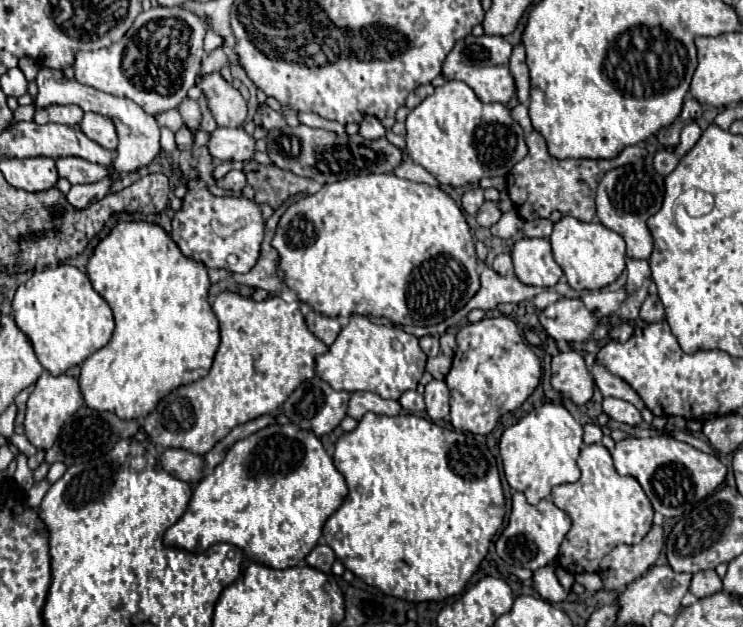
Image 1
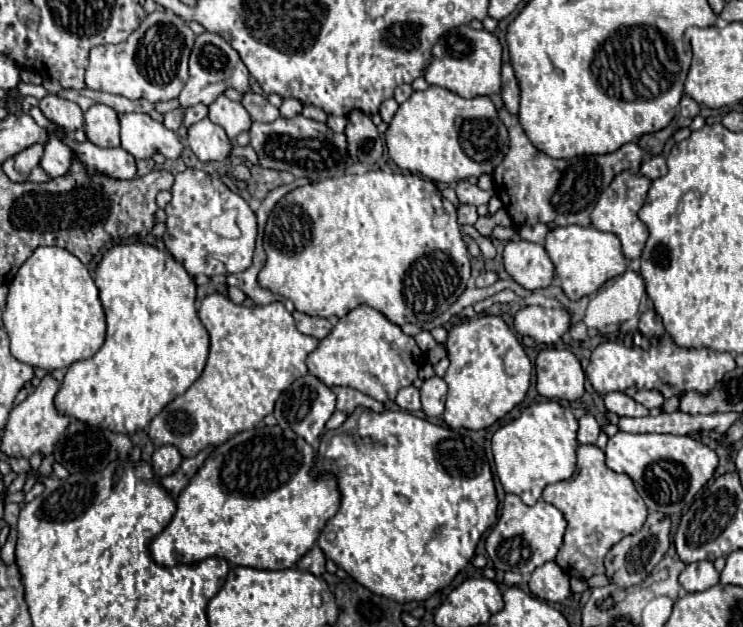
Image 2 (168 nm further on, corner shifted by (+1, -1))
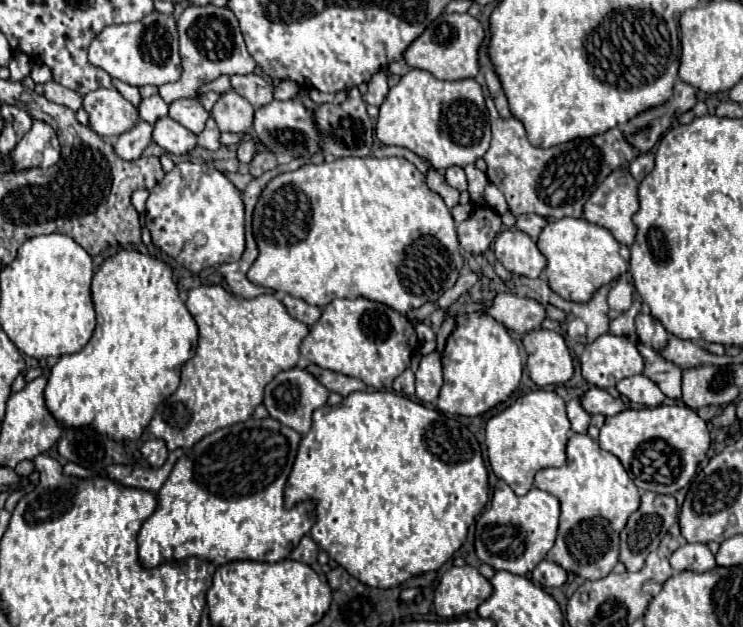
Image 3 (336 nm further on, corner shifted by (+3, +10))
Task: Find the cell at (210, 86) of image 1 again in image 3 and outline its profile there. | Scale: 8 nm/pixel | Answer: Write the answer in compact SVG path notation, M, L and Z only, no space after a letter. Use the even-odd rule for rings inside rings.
M229 90L219 96L211 110L221 132L247 132L253 124L253 106L237 92Z

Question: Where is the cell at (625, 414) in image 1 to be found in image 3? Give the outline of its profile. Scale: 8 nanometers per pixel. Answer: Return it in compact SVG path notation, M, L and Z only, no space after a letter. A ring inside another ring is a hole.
M643 374L631 376L631 378L623 378L617 384L617 390L631 402L631 404L639 404L639 406L647 406L647 408L655 408L659 404L663 404L665 396L663 392Z

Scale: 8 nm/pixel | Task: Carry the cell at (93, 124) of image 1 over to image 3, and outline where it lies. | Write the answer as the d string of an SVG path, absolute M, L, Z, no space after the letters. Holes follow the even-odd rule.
M99 88L83 98L89 126L99 136L119 136L137 122L137 110L115 88Z

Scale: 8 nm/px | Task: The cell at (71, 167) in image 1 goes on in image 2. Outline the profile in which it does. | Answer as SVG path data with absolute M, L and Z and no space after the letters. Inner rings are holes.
M51 137L45 143L45 151L39 161L39 167L43 167L43 171L49 177L61 177L67 173L71 159L73 159L73 151L57 137Z

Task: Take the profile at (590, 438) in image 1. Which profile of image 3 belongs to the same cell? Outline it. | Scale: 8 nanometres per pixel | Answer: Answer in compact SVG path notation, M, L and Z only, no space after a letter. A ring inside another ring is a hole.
M571 400L571 402L567 402L567 416L569 416L569 422L571 422L573 432L581 432L581 434L587 432L591 416L589 416L589 412L583 408L581 400Z

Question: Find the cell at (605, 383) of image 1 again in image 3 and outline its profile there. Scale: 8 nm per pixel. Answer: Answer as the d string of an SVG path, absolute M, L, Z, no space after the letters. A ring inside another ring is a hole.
M645 346L645 376L659 386L667 398L681 396L681 368L663 360L651 346Z

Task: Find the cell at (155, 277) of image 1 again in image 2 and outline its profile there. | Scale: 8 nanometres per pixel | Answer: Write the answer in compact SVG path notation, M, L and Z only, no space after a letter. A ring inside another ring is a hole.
M143 243L115 245L99 263L95 271L95 283L105 311L107 337L103 347L93 357L77 361L67 369L63 385L55 395L55 409L61 415L69 415L87 425L133 435L135 431L145 429L167 403L183 395L203 373L209 351L209 333L197 317L197 289L191 281L191 275L167 251L159 251Z

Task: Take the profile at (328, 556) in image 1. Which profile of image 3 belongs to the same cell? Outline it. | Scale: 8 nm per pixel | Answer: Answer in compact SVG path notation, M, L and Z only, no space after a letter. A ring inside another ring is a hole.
M307 534L307 536L301 538L299 546L291 552L289 558L291 558L291 560L299 560L299 562L303 562L303 564L313 564L313 562L317 560L317 544L315 544L313 538Z

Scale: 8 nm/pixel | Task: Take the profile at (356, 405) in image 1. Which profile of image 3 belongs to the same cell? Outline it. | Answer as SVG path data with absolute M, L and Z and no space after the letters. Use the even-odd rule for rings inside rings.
M309 364L307 370L329 390L329 392L337 392L341 396L349 396L351 392L355 390L367 390L367 386L357 380L357 378L351 378L351 376L345 376L345 374L337 374L337 372L331 372L331 370L323 370L315 364Z

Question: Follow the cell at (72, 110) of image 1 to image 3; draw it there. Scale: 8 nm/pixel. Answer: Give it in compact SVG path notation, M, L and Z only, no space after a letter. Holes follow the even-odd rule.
M53 80L47 82L47 84L37 84L34 90L37 94L45 96L47 100L55 102L55 104L63 104L63 106L71 108L73 112L77 112L81 108L81 100L83 98L77 92L61 86L61 84L53 82Z

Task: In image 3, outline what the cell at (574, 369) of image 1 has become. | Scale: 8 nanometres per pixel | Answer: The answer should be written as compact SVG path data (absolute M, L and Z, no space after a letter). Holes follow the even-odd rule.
M531 330L523 338L529 376L537 386L565 384L573 378L573 358L561 334L551 330Z

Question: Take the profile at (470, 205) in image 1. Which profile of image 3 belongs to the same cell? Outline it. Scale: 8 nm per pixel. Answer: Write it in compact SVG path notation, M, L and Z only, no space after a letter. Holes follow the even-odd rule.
M451 166L451 168L447 168L445 178L447 178L447 182L449 182L453 188L457 188L459 192L467 190L467 176L465 176L463 168L459 168L459 166Z

